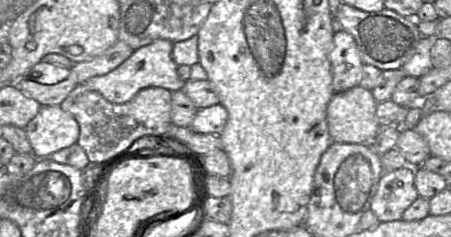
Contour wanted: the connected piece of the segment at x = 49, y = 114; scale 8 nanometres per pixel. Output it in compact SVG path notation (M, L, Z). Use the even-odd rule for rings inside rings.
M41 106L25 131L37 159L77 143L80 134L76 119L61 106Z

